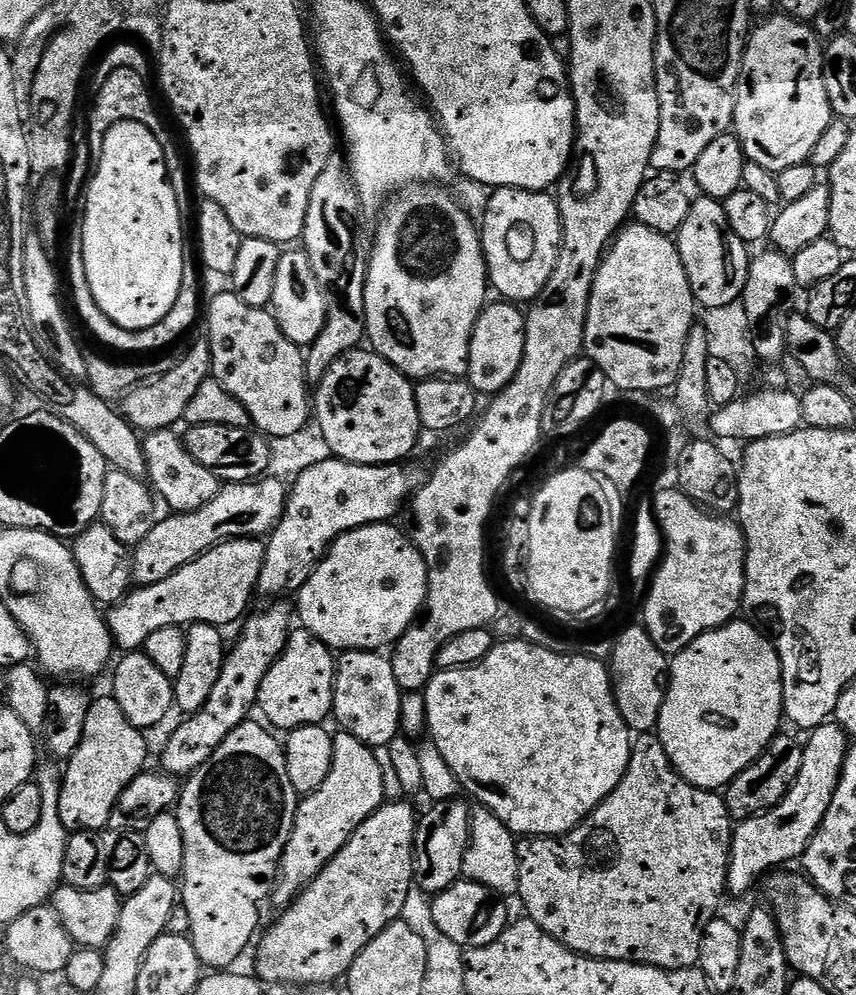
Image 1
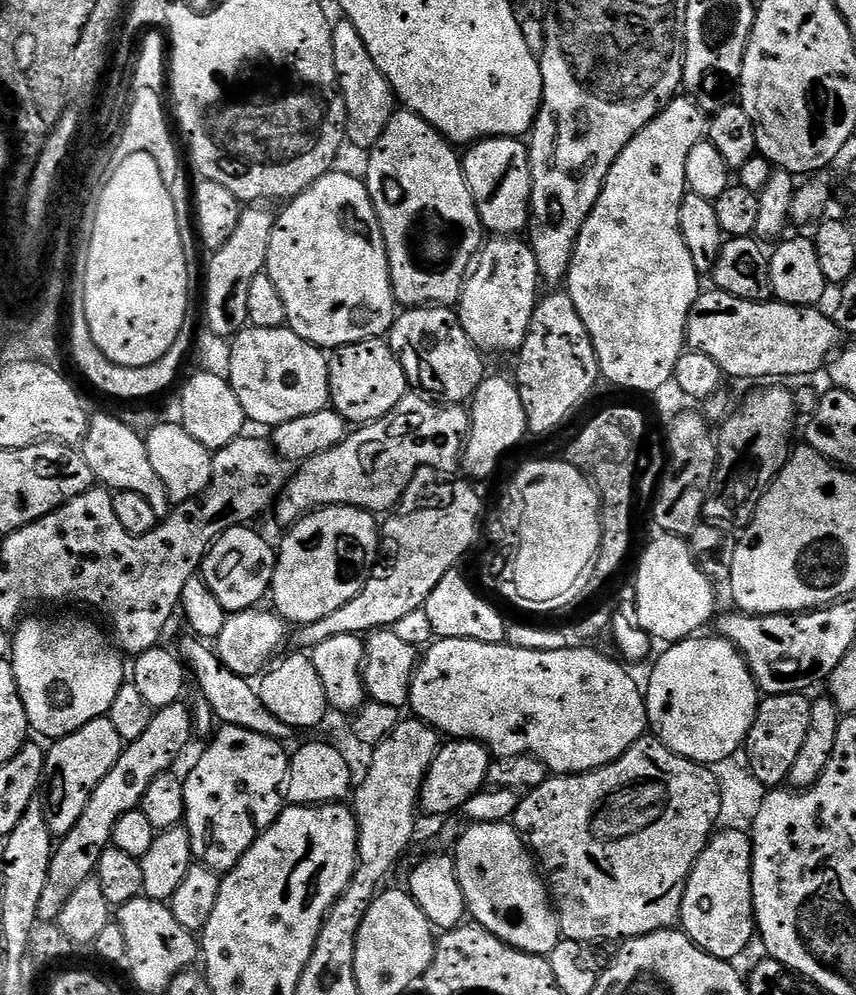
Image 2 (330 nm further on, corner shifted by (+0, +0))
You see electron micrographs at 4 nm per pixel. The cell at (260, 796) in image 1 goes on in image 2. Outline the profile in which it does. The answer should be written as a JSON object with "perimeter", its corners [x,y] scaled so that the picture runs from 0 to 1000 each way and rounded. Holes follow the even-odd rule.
{"perimeter":[[[263,728],[254,731],[246,743],[248,742],[249,744],[243,748],[243,753],[230,762],[229,769],[221,774],[220,780],[216,779],[214,781],[215,797],[217,798],[214,827],[220,834],[220,841],[222,842],[222,850],[224,851],[224,859],[228,867],[239,868],[245,874],[265,878],[270,876],[272,870],[284,862],[287,858],[287,854],[292,854],[292,850],[304,841],[304,837],[311,835],[311,833],[326,822],[329,813],[333,811],[334,800],[332,795],[336,786],[336,766],[339,760],[335,755],[332,757],[333,749],[328,747],[328,745],[318,744],[306,738],[297,738],[297,734],[283,734],[283,730],[269,730],[268,728]]]}

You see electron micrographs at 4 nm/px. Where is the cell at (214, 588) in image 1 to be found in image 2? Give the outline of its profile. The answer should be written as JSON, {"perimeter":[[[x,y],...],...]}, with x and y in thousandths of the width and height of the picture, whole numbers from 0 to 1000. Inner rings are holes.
{"perimeter":[[[282,529],[264,533],[238,559],[236,582],[268,617],[298,612],[305,606],[303,603],[314,598],[318,590],[325,555],[319,548],[318,551],[313,548],[311,540],[303,539],[297,532]]]}

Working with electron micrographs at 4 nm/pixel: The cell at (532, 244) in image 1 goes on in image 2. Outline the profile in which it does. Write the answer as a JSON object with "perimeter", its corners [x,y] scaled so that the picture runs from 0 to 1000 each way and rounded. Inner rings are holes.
{"perimeter":[[[571,137],[546,146],[541,154],[540,164],[542,178],[547,184],[549,195],[554,199],[554,207],[558,211],[561,225],[567,234],[579,239],[603,239],[616,230],[621,215],[621,168],[617,158],[618,146],[602,137]]]}

